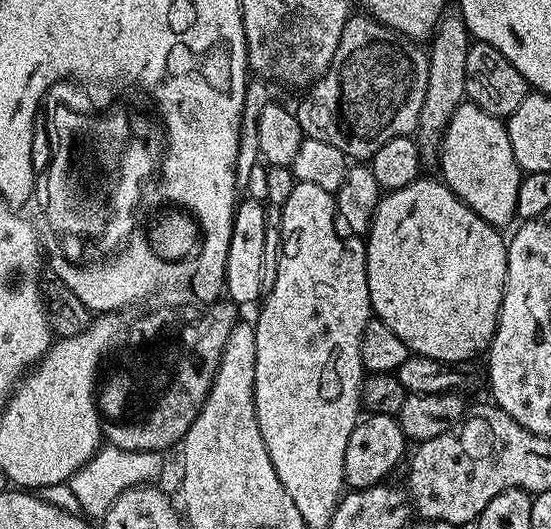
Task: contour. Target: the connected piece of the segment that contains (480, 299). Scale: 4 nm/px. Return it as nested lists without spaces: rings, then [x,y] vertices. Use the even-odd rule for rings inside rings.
[[[426,175],[420,176],[413,183],[409,183],[405,187],[400,189],[393,189],[384,192],[379,199],[379,205],[375,209],[375,214],[371,220],[371,228],[367,230],[365,234],[365,244],[367,247],[367,282],[369,283],[369,299],[371,300],[371,312],[376,318],[389,327],[389,331],[393,331],[393,335],[397,335],[397,339],[401,339],[401,343],[405,343],[411,353],[420,353],[425,355],[429,359],[437,359],[438,361],[446,361],[448,363],[460,363],[459,361],[467,361],[470,357],[475,357],[484,352],[490,346],[493,335],[495,334],[495,329],[499,326],[499,312],[501,311],[501,303],[503,302],[503,288],[505,287],[505,279],[507,278],[507,246],[508,242],[505,237],[502,237],[500,230],[496,226],[485,223],[485,219],[481,219],[481,215],[477,215],[477,211],[473,211],[470,207],[465,204],[452,189],[444,185],[442,180],[436,179],[435,181],[431,177],[426,177]]]

